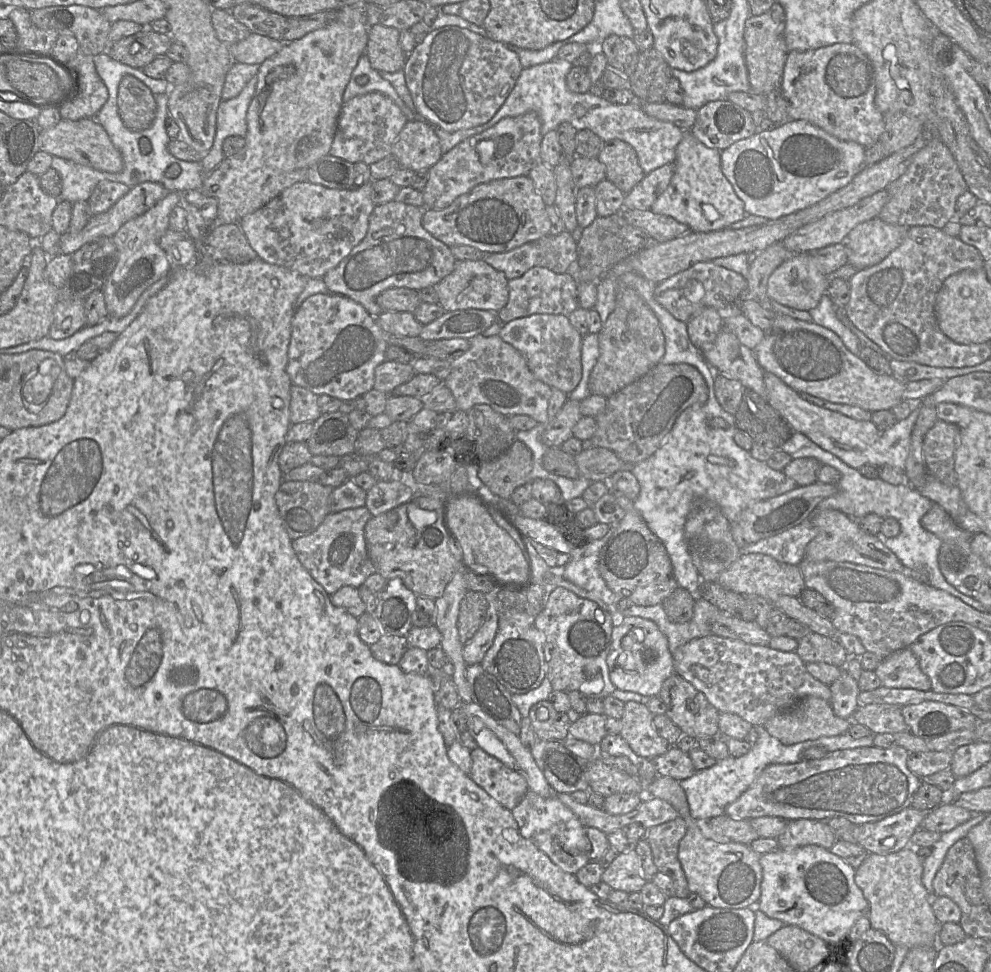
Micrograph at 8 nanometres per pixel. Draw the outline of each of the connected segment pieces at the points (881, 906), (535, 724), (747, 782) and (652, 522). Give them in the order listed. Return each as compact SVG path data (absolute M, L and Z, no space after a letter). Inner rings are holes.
M908 846L885 855L869 853L855 869L854 879L868 902L871 928L884 933L894 946L937 948L938 952L941 923L934 915L932 897L922 884L922 873L923 859Z
M547 700L534 704L528 718L539 740L563 741L569 735L571 722L567 714L556 711Z
M752 725L758 733L757 741L752 745L749 752L740 757L728 756L717 761L713 766L698 770L691 777L680 780L692 818L696 820L708 820L710 818L725 814L725 808L737 800L757 779L759 774L771 764L791 764L802 761L802 754L813 746L823 746L828 752L843 749L854 749L857 747L873 746L874 734L854 739L849 734L836 736L824 736L815 740L807 740L792 745L784 745L778 739L771 736L762 725Z
M707 384L707 387L706 403L686 408L676 419L661 446L647 459L630 466L640 486L633 506L650 531L663 543L678 586L692 595L698 593L701 579L684 538L684 526L691 511L692 500L705 497L714 501L732 523L738 520L740 513L749 504L779 496L798 487L783 471L770 468L766 462L757 460L749 451L736 444L734 415L721 407L714 386ZM714 417L724 419L727 428L711 428L708 420Z

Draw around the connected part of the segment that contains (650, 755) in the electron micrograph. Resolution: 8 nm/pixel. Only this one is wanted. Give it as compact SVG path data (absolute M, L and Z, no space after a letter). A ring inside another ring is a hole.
M629 701L624 705L620 736L639 756L652 760L667 752L670 744L653 726L654 715L640 702Z

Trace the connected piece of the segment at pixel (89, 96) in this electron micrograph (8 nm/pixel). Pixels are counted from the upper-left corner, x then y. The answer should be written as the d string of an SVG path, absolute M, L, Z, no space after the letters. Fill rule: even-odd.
M79 48L77 55L68 63L78 71L80 89L75 98L59 107L61 119L76 121L83 118L95 118L108 100L108 89L96 71L93 56L84 54Z

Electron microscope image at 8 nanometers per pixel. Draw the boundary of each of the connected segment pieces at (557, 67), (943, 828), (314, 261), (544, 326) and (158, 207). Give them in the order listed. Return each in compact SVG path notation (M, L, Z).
M555 59L547 63L524 68L503 105L484 124L456 132L447 132L437 125L431 125L439 138L442 155L463 140L494 126L503 118L535 112L541 122L542 136L551 130L556 130L561 123L568 122L577 131L591 130L603 142L619 139L628 143L636 151L639 165L645 174L674 162L676 147L684 135L682 129L670 122L648 116L642 110L639 101L625 105L613 104L590 92L581 94L570 91L566 84L566 76L572 67L573 65L570 62Z
M945 801L928 811L922 821L923 829L944 833L968 821L973 814L970 810L957 806L953 801Z
M372 179L371 182L352 190L332 189L307 181L299 182L286 188L260 209L244 216L238 224L261 260L310 278L323 278L365 238L370 215L376 206L372 199L373 182Z
M533 314L518 318L503 324L498 335L525 357L536 379L565 394L570 394L579 384L582 376L583 337L571 325L568 316Z
M171 191L147 212L125 223L113 236L118 252L117 264L101 288L108 316L114 318L126 316L146 289L172 271L159 240L169 229L170 214L178 204L179 192Z

